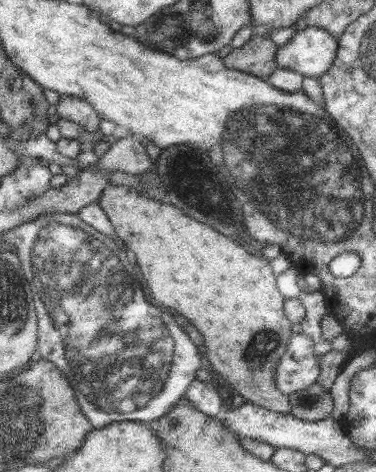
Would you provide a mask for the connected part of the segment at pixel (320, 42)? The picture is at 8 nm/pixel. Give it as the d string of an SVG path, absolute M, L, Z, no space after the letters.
M309 26L297 31L286 44L278 47L275 64L280 69L319 78L331 66L337 48L337 39L331 34Z

